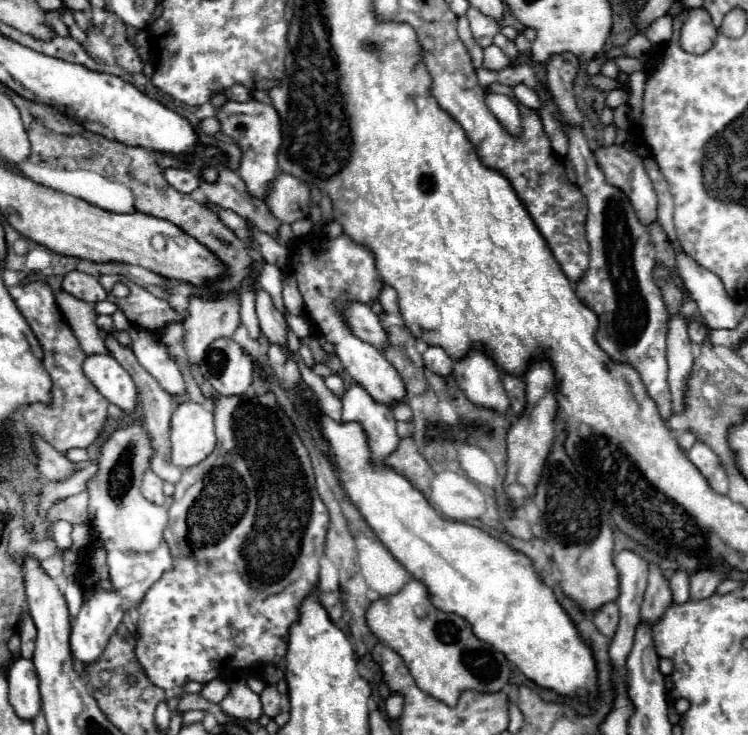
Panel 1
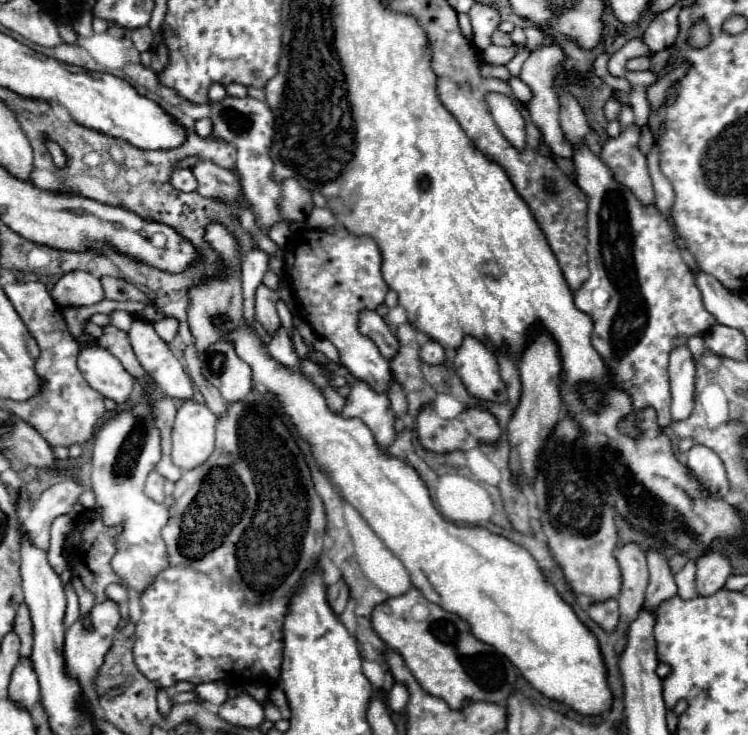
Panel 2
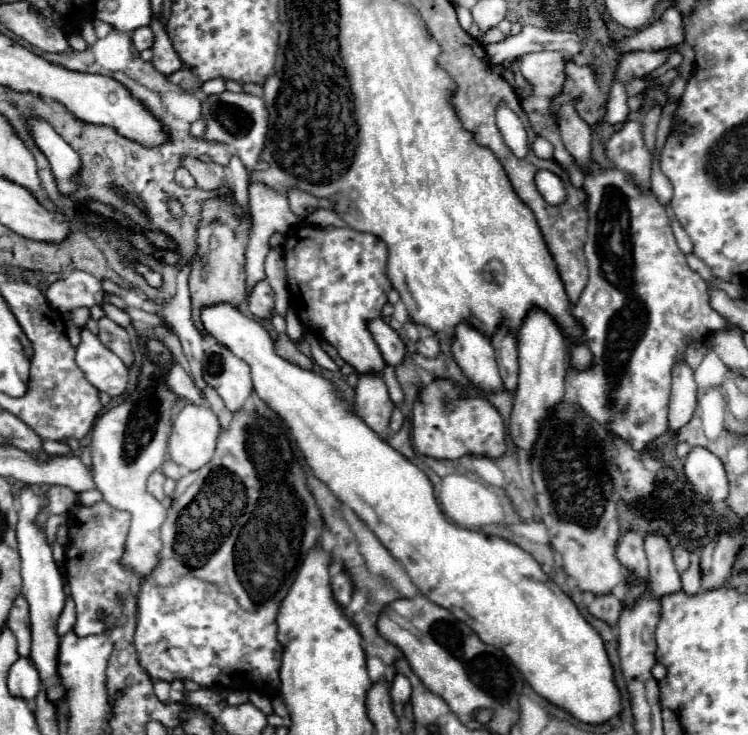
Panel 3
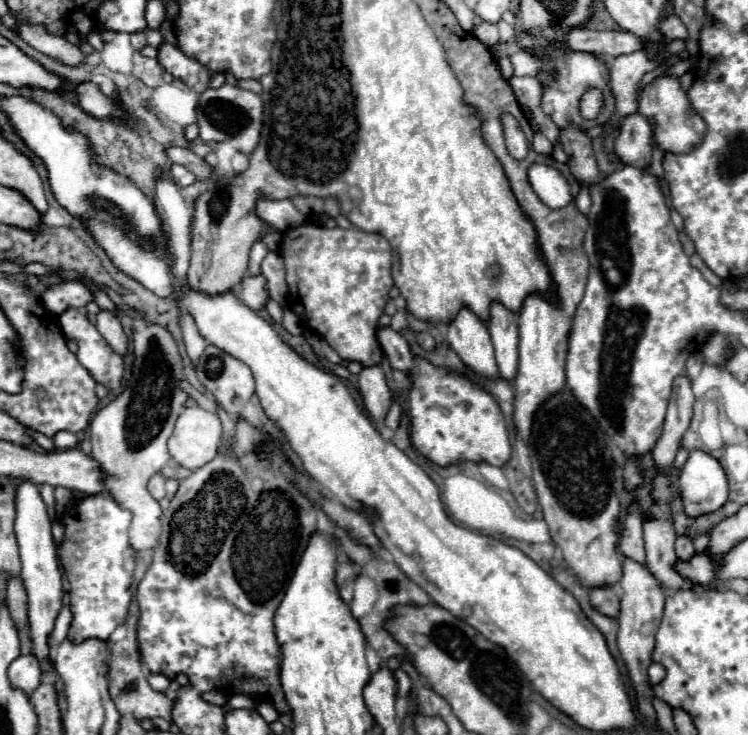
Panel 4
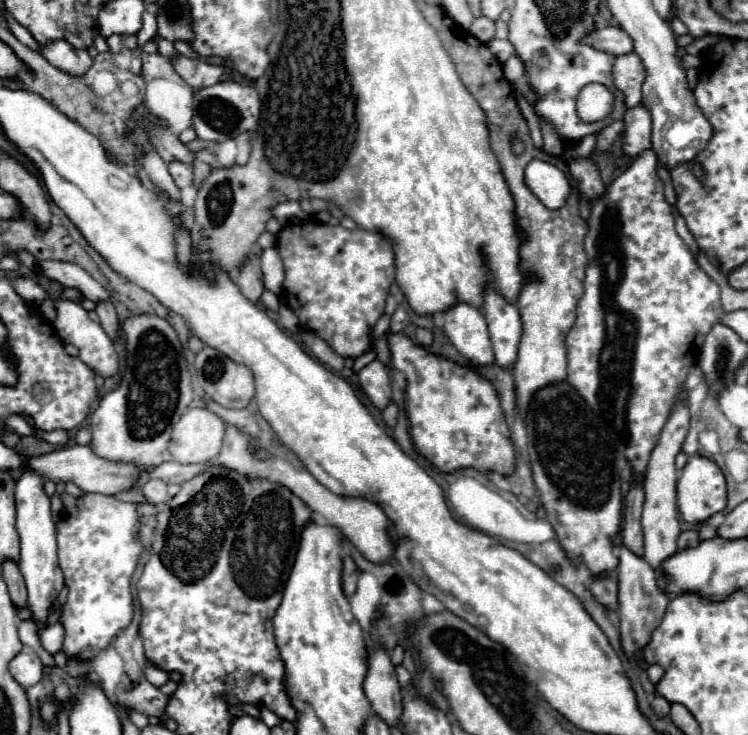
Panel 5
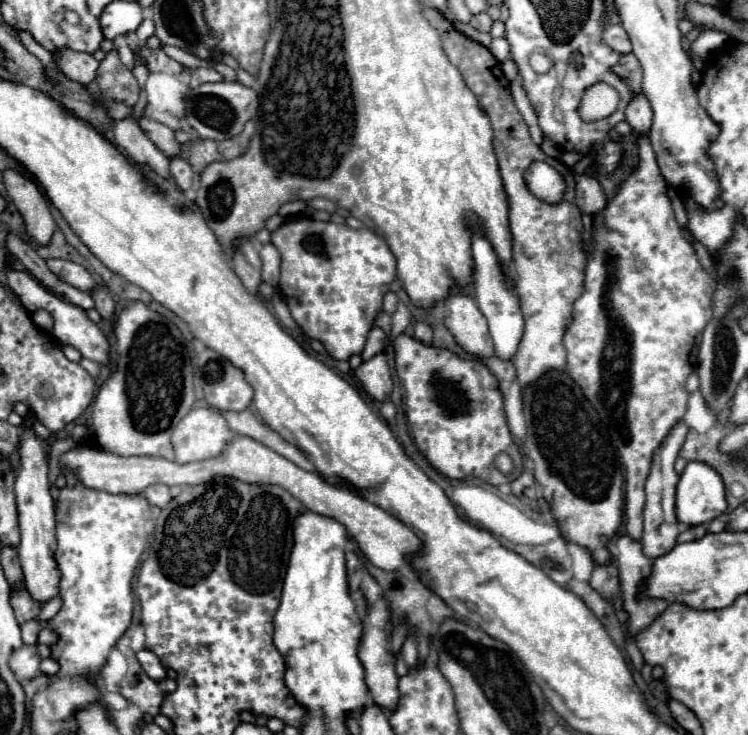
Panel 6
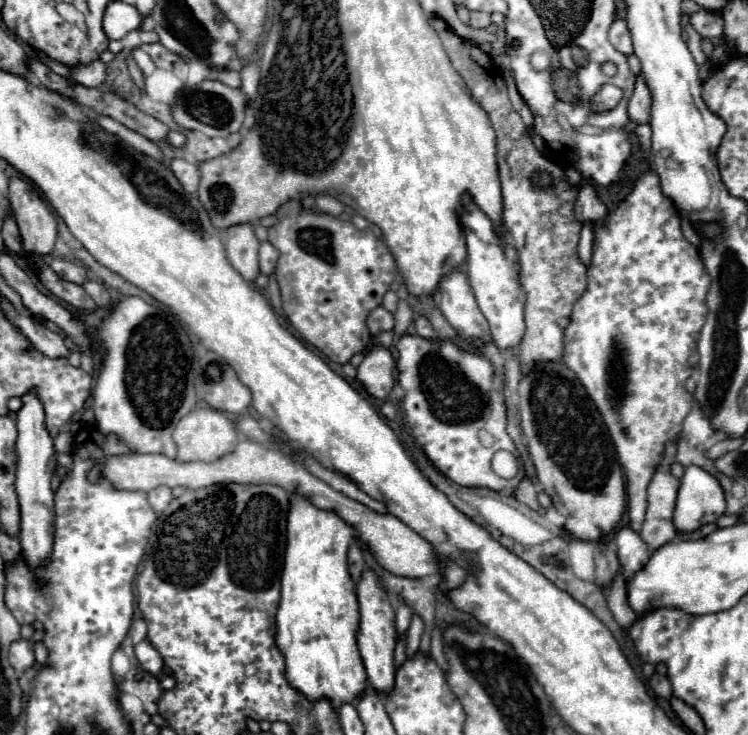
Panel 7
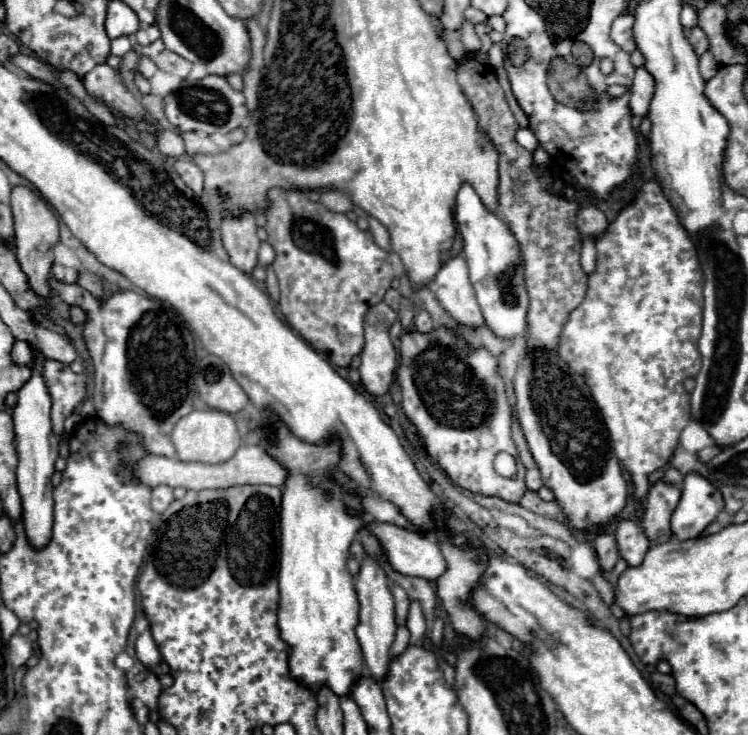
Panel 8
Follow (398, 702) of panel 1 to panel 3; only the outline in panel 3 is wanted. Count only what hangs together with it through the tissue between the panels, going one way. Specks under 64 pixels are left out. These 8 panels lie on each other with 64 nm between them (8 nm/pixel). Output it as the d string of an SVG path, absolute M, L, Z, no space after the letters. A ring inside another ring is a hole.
M396 674L394 682L392 682L392 688L390 688L390 696L394 702L408 702L410 700L410 692L412 692L412 686L408 682L408 678L404 674Z

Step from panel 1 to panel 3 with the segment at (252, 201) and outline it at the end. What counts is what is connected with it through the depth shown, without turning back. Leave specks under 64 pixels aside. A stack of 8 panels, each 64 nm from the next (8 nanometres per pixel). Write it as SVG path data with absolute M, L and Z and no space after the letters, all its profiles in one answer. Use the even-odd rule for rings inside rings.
M182 156L182 166L194 176L196 184L204 190L214 190L226 182L226 176L220 164L206 164L194 156Z

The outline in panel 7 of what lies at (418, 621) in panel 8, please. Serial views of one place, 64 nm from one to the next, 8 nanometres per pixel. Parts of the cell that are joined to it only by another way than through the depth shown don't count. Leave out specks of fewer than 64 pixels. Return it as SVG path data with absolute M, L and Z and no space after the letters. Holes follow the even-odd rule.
M412 616L412 622L410 622L410 628L408 628L408 632L406 632L406 654L408 656L412 656L416 650L418 650L418 646L420 646L420 636L422 636L422 632L424 632L424 622L422 622L422 618L420 616Z

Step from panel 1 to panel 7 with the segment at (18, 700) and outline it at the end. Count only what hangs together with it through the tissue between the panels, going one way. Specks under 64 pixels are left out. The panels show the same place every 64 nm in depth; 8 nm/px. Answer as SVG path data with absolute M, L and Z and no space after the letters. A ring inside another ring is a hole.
M16 640L10 644L10 664L16 672L24 672L34 666L34 642L30 640Z

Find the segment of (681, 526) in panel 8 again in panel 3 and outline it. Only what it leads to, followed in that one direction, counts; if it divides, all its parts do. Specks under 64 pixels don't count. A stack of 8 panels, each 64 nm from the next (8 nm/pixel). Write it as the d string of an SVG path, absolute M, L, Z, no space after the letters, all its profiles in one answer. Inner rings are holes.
M696 446L686 456L686 482L692 492L704 502L724 502L728 498L728 478L722 462L706 448Z

